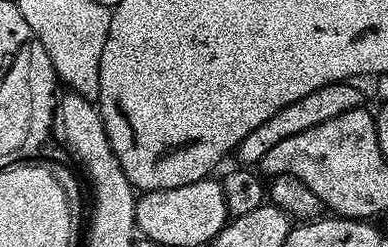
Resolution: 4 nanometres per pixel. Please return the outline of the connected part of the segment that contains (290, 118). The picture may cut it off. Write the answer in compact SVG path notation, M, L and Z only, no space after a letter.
M351 81L330 83L301 97L301 101L293 101L293 105L285 105L285 109L277 109L277 113L273 113L273 117L269 117L269 121L265 121L265 125L257 125L257 129L253 129L253 133L249 133L249 137L245 137L245 141L241 141L241 145L237 149L237 156L239 155L240 159L238 162L243 165L262 164L265 153L269 153L269 149L273 149L273 145L285 141L285 137L305 133L305 129L325 125L325 121L333 121L333 117L341 117L341 113L349 113L353 109L363 107L365 103L363 91L359 87L354 87L355 85Z

